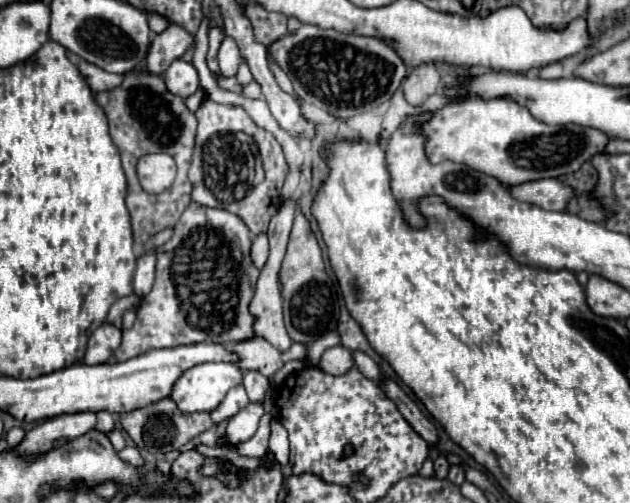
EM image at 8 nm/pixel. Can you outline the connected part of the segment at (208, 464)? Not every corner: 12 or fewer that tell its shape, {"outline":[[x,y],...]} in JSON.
{"outline":[[205,459],[201,475],[239,487],[247,477],[227,459]]}

